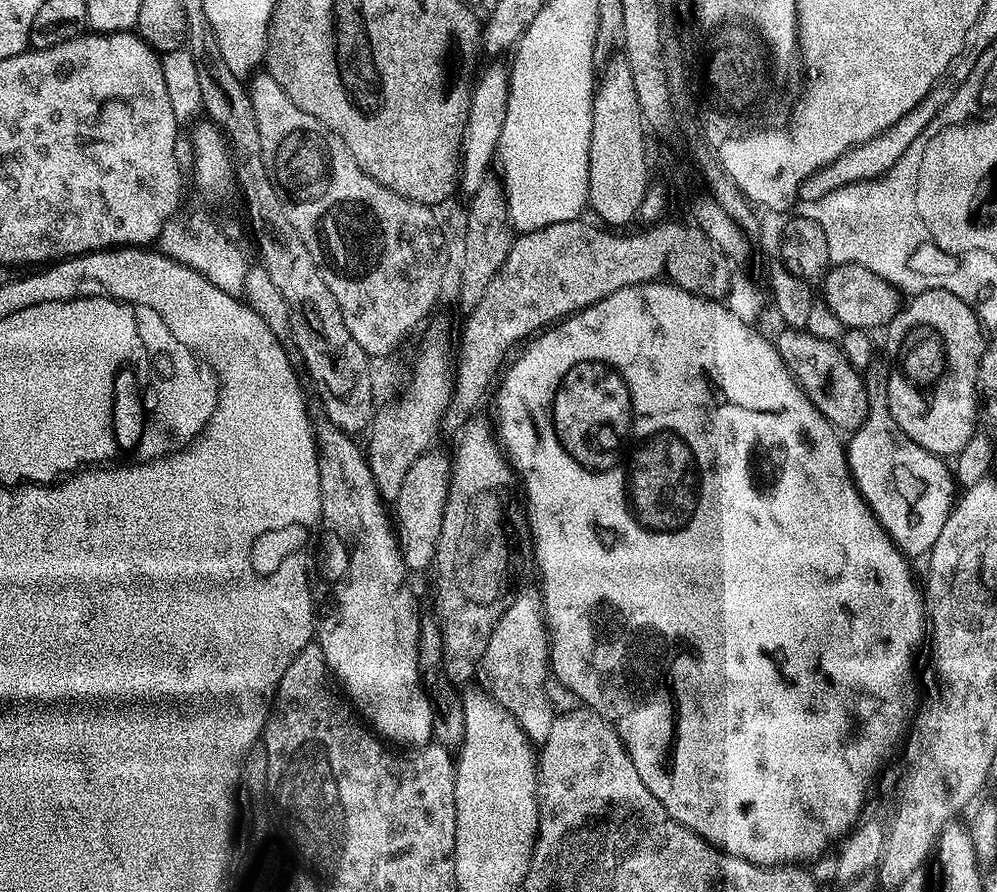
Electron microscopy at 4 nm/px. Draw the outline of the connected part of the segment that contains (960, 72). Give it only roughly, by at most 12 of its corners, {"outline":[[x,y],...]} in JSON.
{"outline":[[976,60],[950,62],[941,80],[885,132],[838,154],[803,182],[817,200],[885,176],[956,93]]}

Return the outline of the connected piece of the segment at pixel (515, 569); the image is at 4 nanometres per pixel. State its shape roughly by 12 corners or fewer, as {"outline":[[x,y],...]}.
{"outline":[[493,425],[458,433],[437,542],[444,672],[477,675],[534,572]]}

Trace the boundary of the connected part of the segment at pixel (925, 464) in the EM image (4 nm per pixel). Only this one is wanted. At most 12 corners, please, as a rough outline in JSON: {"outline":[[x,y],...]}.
{"outline":[[883,399],[846,444],[856,488],[905,556],[958,499],[949,461]]}

